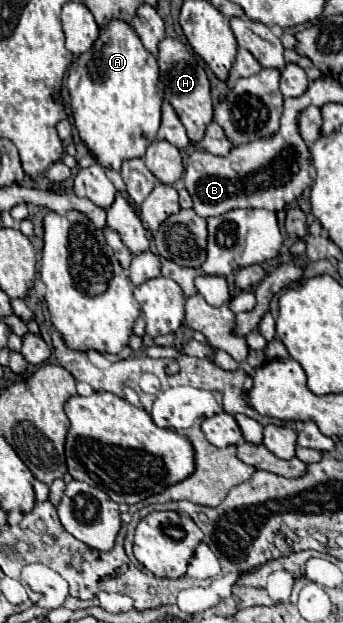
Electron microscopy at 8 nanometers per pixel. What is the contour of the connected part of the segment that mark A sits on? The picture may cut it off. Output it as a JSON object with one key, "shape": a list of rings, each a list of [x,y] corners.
{"shape":[[[108,23],[108,27],[102,29],[98,41],[92,45],[90,51],[76,57],[76,61],[68,69],[66,87],[70,93],[70,109],[74,115],[74,125],[78,129],[78,135],[82,143],[88,147],[88,151],[94,153],[94,159],[104,169],[120,171],[124,161],[144,157],[146,147],[156,139],[156,131],[160,127],[160,107],[162,97],[158,95],[158,65],[156,57],[150,55],[142,43],[140,37],[132,31],[128,23]]]}

